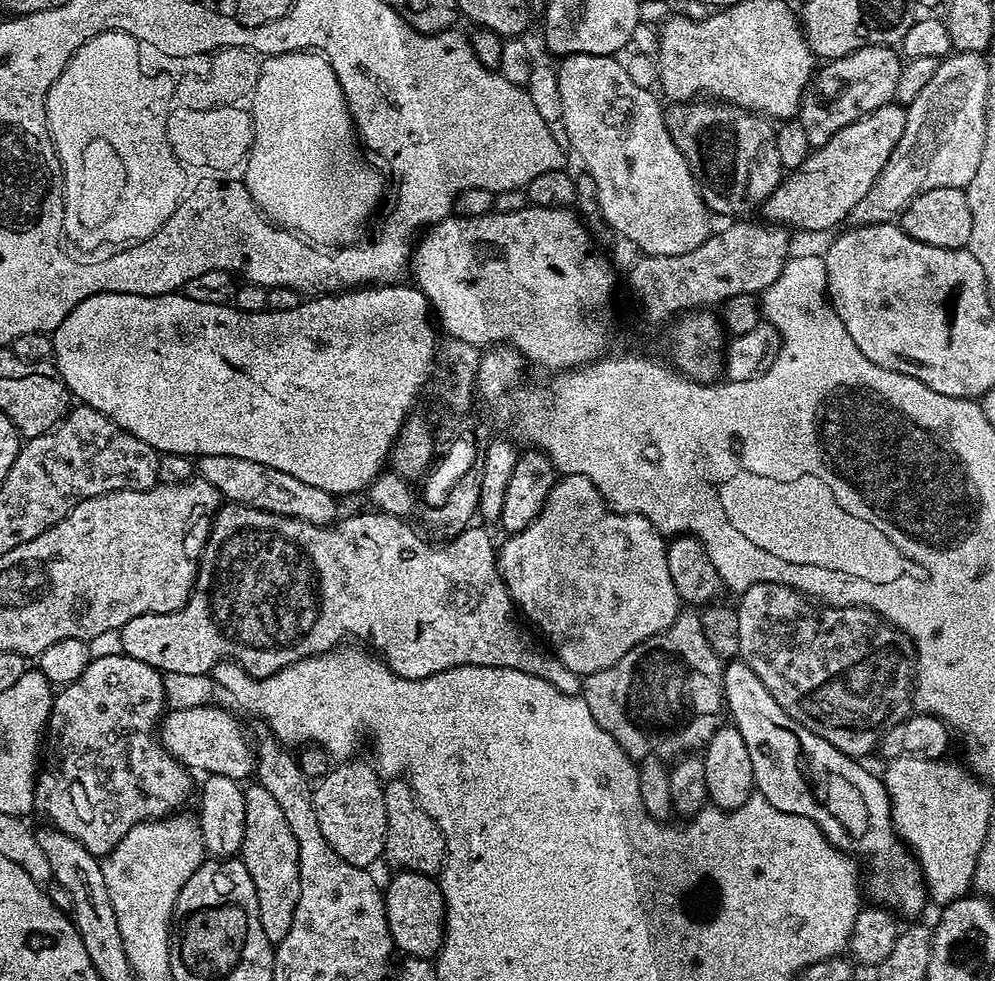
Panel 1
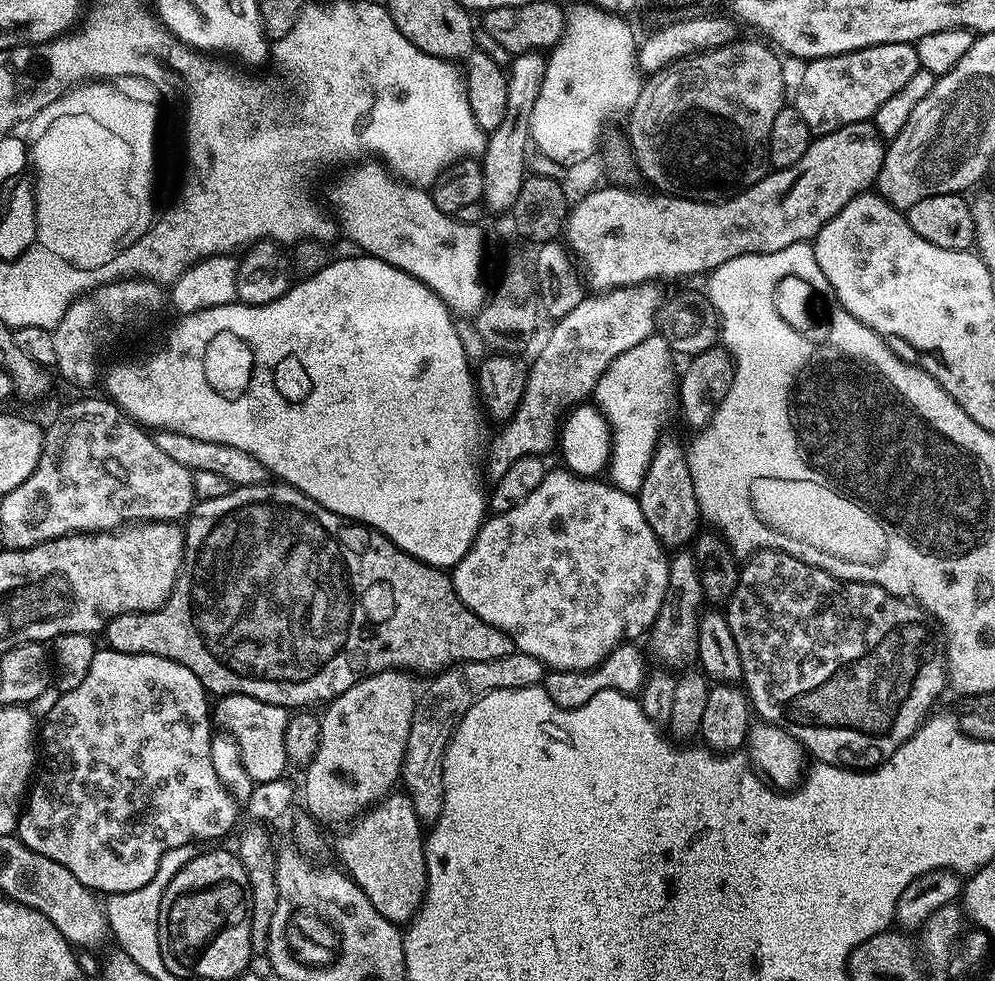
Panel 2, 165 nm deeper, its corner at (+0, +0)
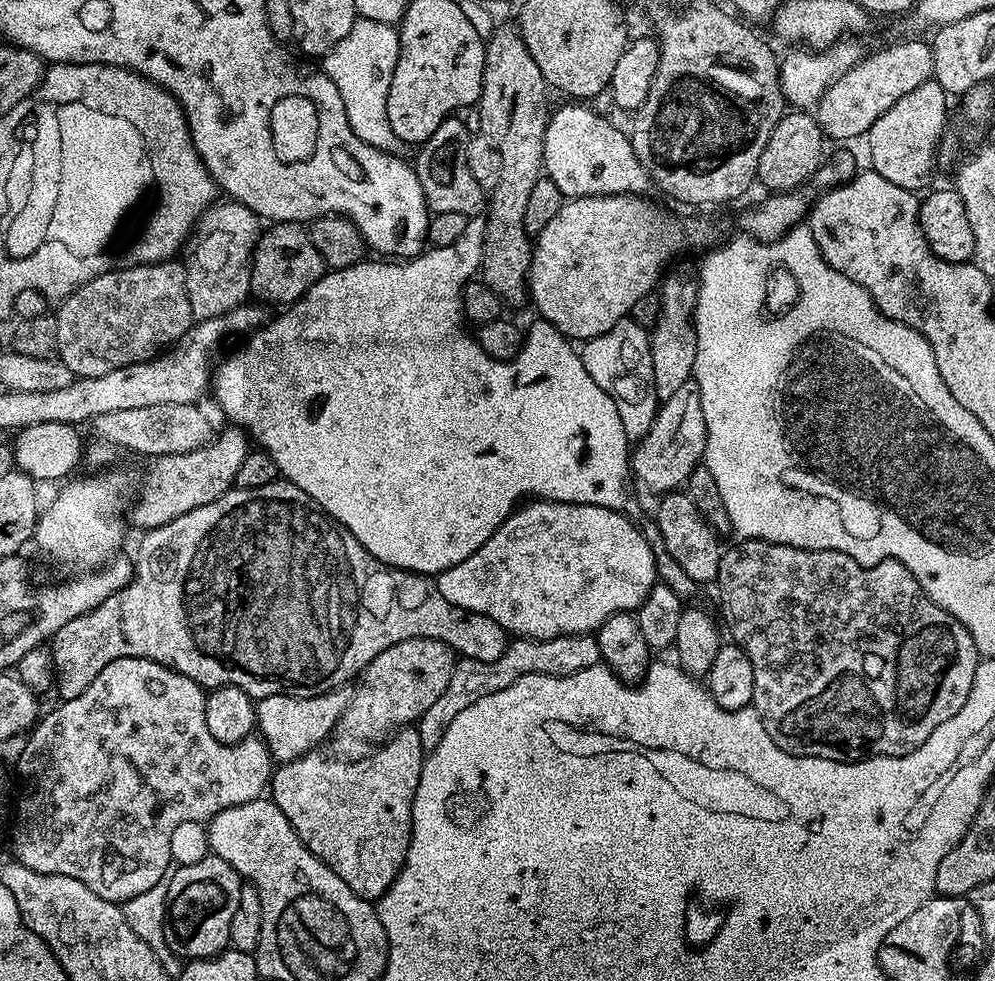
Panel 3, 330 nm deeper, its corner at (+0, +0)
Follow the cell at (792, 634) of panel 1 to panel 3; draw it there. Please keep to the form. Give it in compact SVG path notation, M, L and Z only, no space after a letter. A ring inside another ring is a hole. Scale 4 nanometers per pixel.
M768 540L739 541L732 549L725 551L720 558L720 612L724 615L723 627L730 635L731 643L741 648L750 658L750 666L754 666L754 694L751 707L760 715L762 726L766 726L766 734L774 738L774 742L782 749L795 756L813 756L827 760L842 760L851 762L862 760L869 756L905 756L930 734L946 718L954 718L958 710L966 702L976 677L978 653L974 640L958 622L942 606L938 606L925 596L922 586L917 582L910 570L902 566L897 560L883 560L877 564L860 564L850 554L842 554L838 550L818 550L817 548L795 548L789 544L772 544Z

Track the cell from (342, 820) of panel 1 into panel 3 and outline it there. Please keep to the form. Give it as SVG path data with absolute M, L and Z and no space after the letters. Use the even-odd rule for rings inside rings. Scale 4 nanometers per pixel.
M410 638L390 646L390 650L382 650L382 654L378 654L378 658L374 658L374 662L364 669L359 681L360 689L352 692L352 700L338 723L339 734L348 740L357 740L360 744L376 746L387 741L397 730L415 725L420 716L426 714L426 710L430 710L430 706L434 706L437 698L446 691L446 686L450 686L450 678L457 663L457 653L434 638Z

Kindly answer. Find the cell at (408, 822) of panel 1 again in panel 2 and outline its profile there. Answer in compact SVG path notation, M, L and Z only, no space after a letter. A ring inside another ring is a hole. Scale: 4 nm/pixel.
M513 650L493 660L461 660L429 679L432 681L428 689L421 691L416 701L414 718L410 722L410 738L406 738L404 758L400 761L399 783L410 798L418 819L435 822L440 817L444 801L444 751L448 748L448 741L452 739L460 717L469 706L494 688L535 688L543 681L545 671L544 664L538 658Z

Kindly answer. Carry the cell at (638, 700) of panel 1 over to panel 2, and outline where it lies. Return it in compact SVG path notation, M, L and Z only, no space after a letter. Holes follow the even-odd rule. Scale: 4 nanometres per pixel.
M676 550L668 561L668 589L658 618L651 627L652 652L660 659L659 663L669 670L684 670L688 663L696 660L696 635L702 611L700 603L705 603L702 582L693 553L688 550Z

